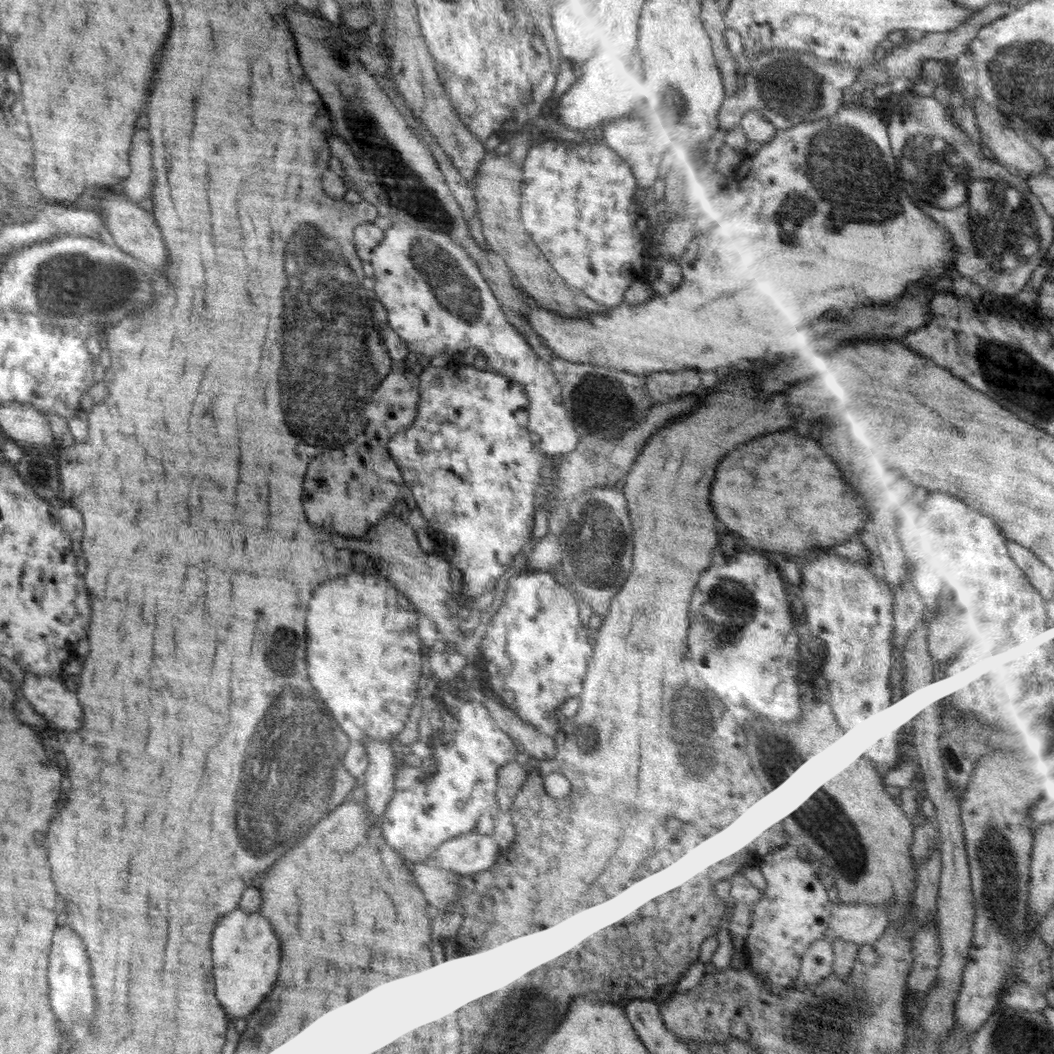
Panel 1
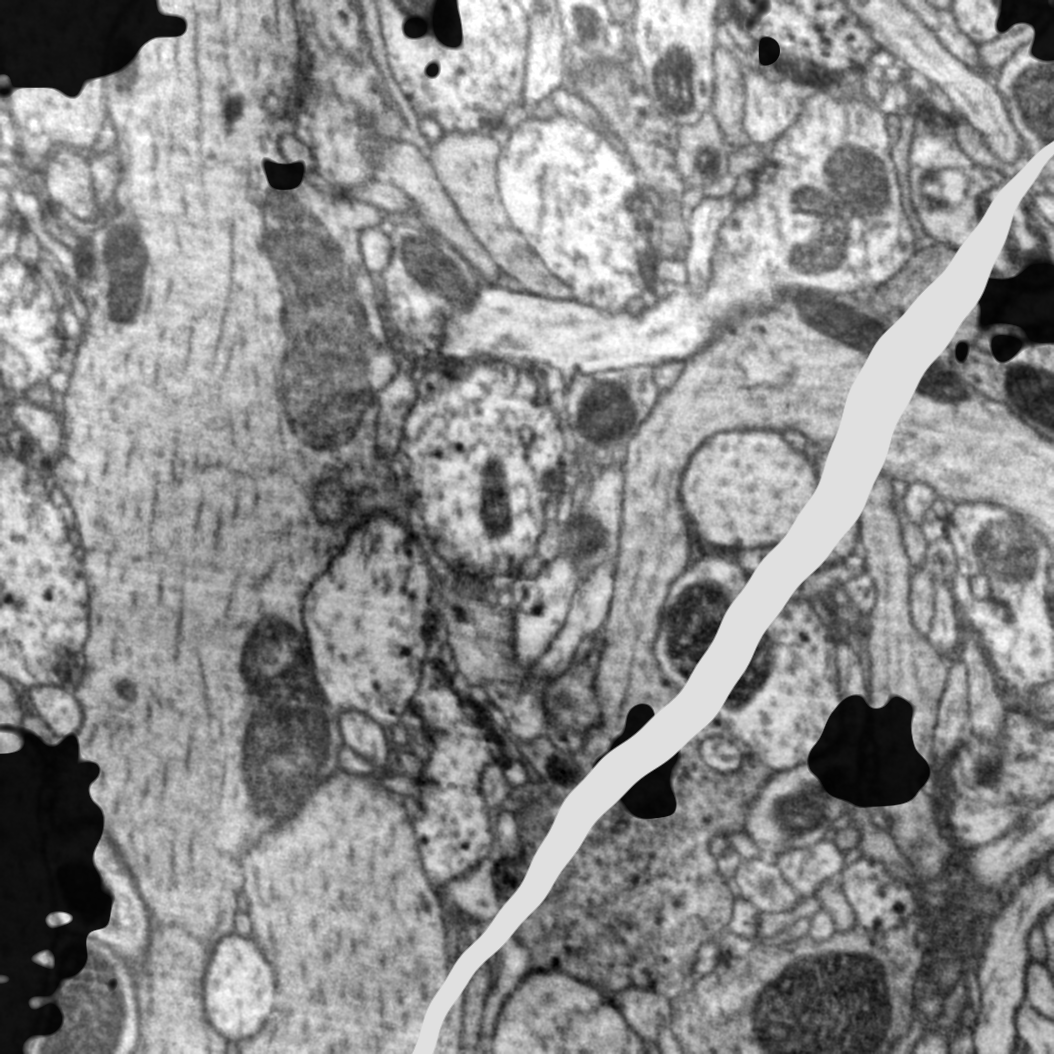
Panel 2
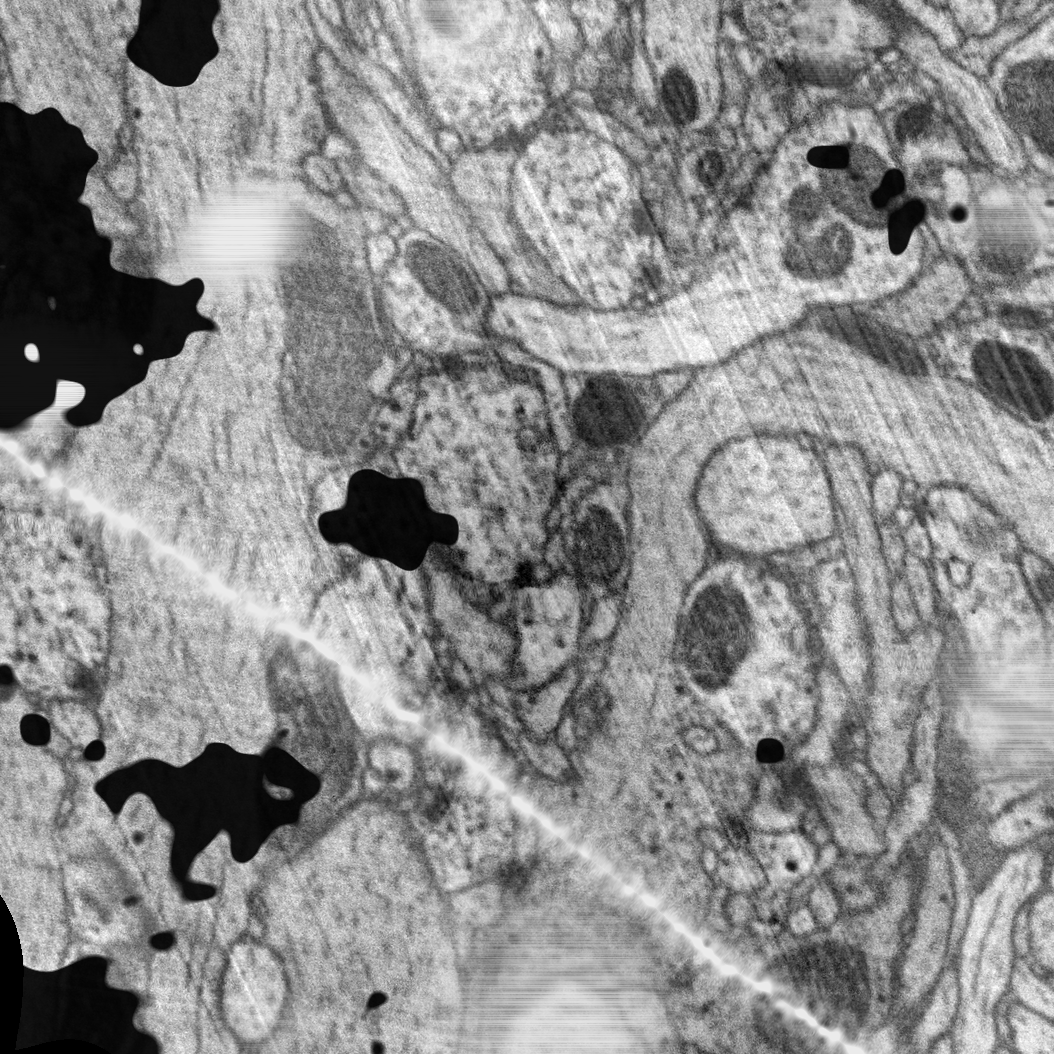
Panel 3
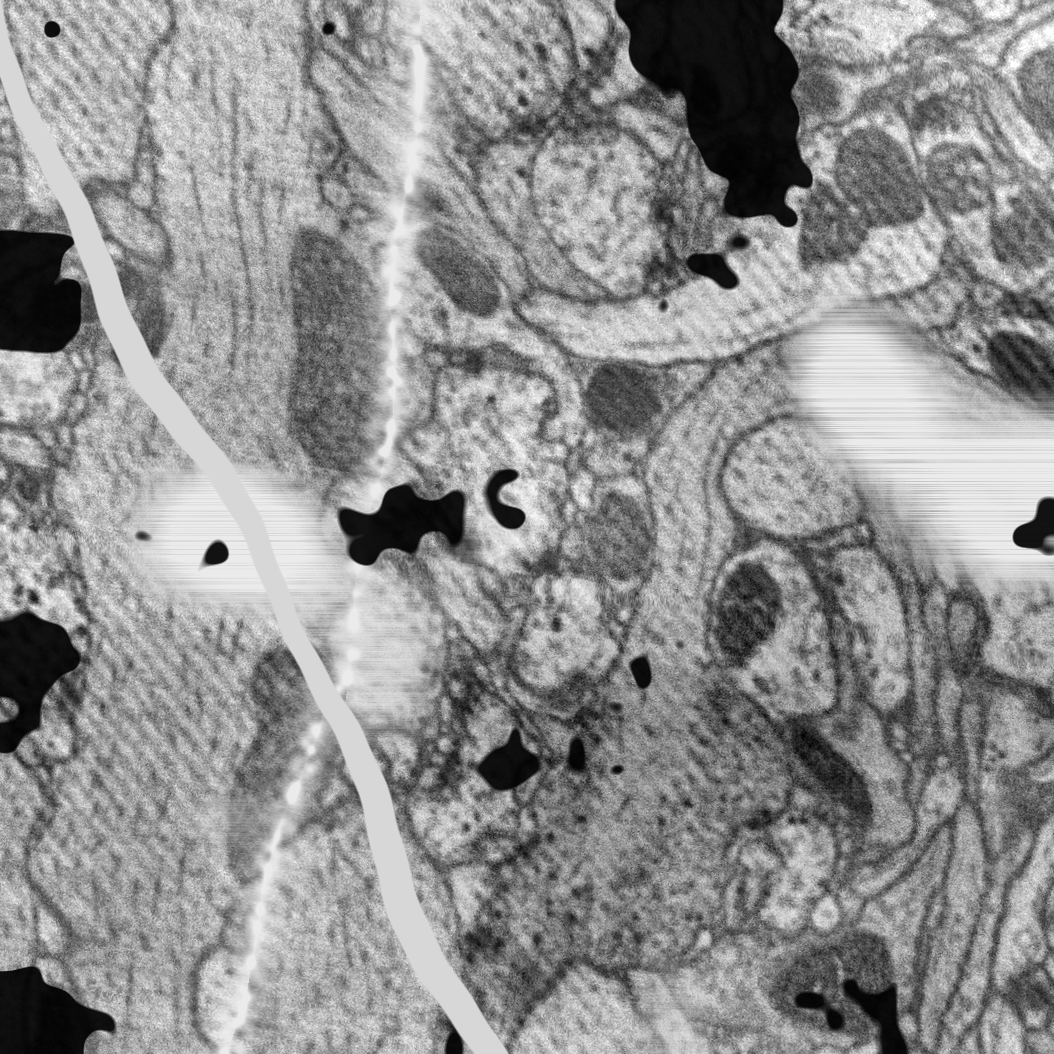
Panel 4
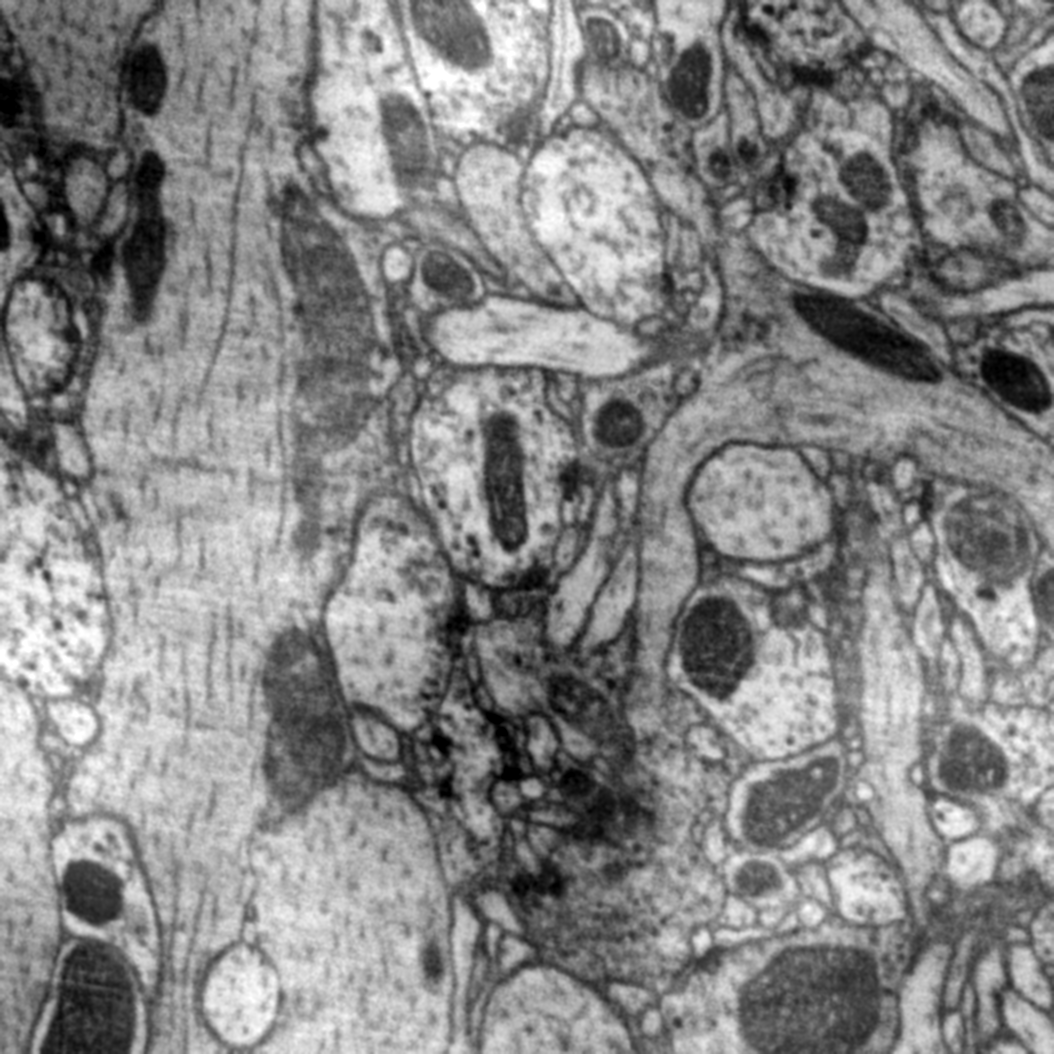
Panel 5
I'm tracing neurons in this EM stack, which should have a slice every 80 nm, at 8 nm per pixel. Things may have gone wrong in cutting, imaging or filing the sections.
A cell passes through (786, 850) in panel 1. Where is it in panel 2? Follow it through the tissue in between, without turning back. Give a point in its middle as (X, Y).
(804, 869)

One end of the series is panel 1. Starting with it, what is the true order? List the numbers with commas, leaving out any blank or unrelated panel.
1, 4, 3, 2, 5

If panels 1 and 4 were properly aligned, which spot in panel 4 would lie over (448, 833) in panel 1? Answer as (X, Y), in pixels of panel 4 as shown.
(469, 829)

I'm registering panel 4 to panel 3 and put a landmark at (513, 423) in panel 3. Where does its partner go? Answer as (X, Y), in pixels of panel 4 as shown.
(531, 413)

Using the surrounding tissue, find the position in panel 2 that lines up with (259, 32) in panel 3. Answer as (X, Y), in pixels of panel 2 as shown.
(241, 19)

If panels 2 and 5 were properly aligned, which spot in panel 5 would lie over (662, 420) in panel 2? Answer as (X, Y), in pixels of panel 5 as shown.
(676, 430)

